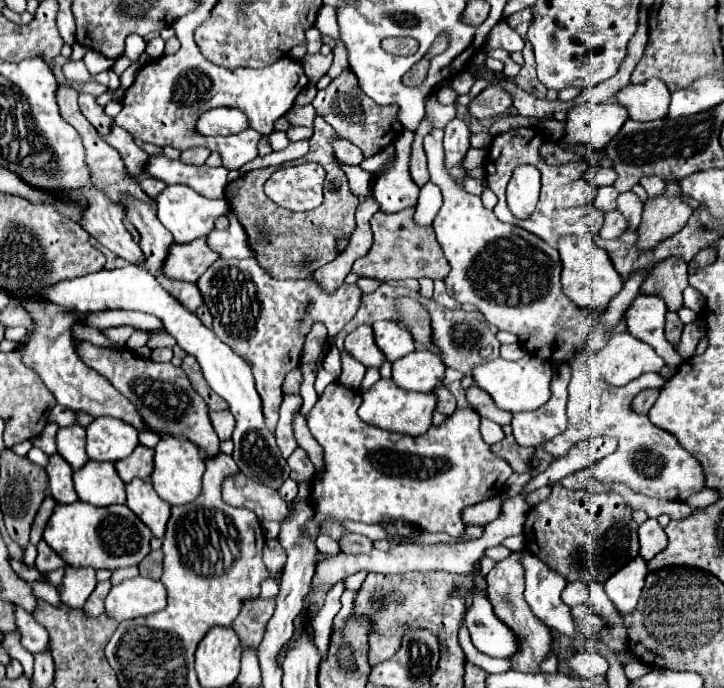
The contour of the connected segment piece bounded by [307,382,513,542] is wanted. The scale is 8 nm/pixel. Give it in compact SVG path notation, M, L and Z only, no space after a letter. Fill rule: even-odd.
M333 382L325 388L321 396L317 396L315 406L307 414L307 426L311 436L323 448L323 470L319 478L311 482L311 502L315 506L315 522L319 526L321 536L331 536L333 540L341 540L349 530L343 522L363 522L363 524L381 524L389 518L401 518L405 522L415 524L425 532L445 532L453 538L461 538L466 528L461 520L461 512L469 504L477 504L485 498L493 498L499 492L499 476L501 476L501 490L505 488L505 480L511 476L511 466L493 456L489 446L483 442L479 434L479 418L477 412L471 412L467 406L465 410L457 410L455 414L447 416L441 426L431 426L425 436L411 438L401 436L395 432L383 432L365 424L357 416L357 408L361 406L361 394L355 390L347 390L339 382ZM437 460L443 462L443 468L437 468Z

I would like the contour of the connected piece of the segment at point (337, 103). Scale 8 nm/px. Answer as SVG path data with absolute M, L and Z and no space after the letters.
M345 70L327 88L319 90L313 100L313 106L315 106L317 114L323 116L341 138L345 138L345 140L353 142L357 148L361 148L365 158L369 158L377 152L383 152L389 144L393 144L393 140L403 130L401 122L397 120L399 108L395 104L391 104L391 106L373 104L373 100L369 100L369 96L365 96L365 92L361 92L361 88L357 84L357 76L353 76L351 70Z

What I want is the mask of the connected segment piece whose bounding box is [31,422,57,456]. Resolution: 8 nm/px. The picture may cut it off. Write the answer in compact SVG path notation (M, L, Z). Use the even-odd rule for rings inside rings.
M49 422L47 426L45 426L45 430L41 432L41 436L37 436L37 438L33 438L31 442L33 442L33 446L37 446L37 448L41 448L45 454L55 454L57 450L55 450L55 432L57 432L57 424L54 422Z

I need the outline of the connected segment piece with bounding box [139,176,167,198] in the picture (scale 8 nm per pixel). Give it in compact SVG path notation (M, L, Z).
M145 176L145 178L141 178L141 180L139 180L139 184L141 184L141 188L143 188L149 196L153 196L153 198L157 198L157 196L159 196L159 192L167 186L165 182L155 180L153 176Z

